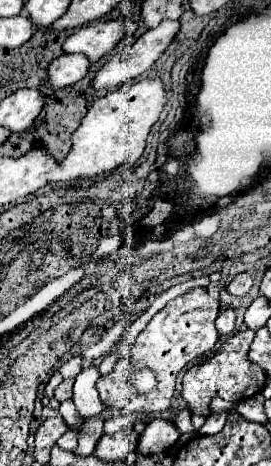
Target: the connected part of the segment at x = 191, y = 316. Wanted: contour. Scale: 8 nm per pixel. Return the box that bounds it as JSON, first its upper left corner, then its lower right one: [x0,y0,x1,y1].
[96,289,220,413]

